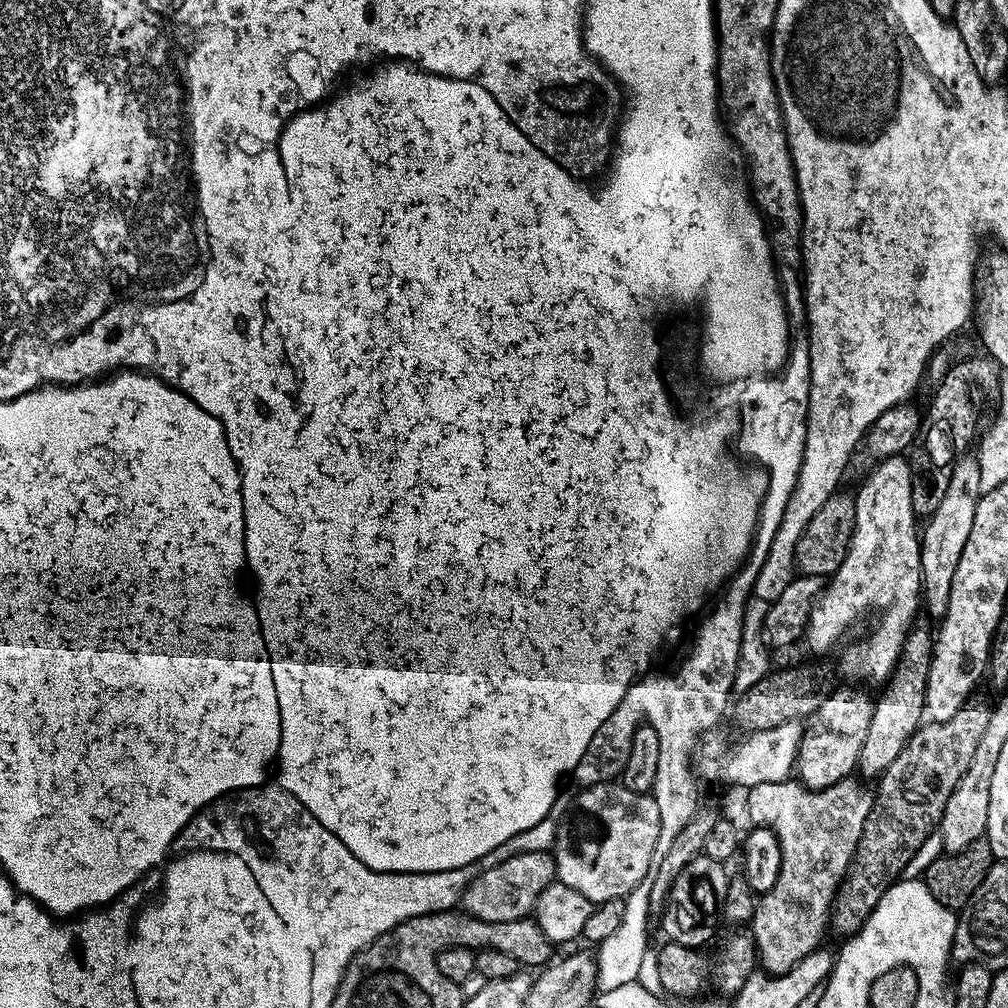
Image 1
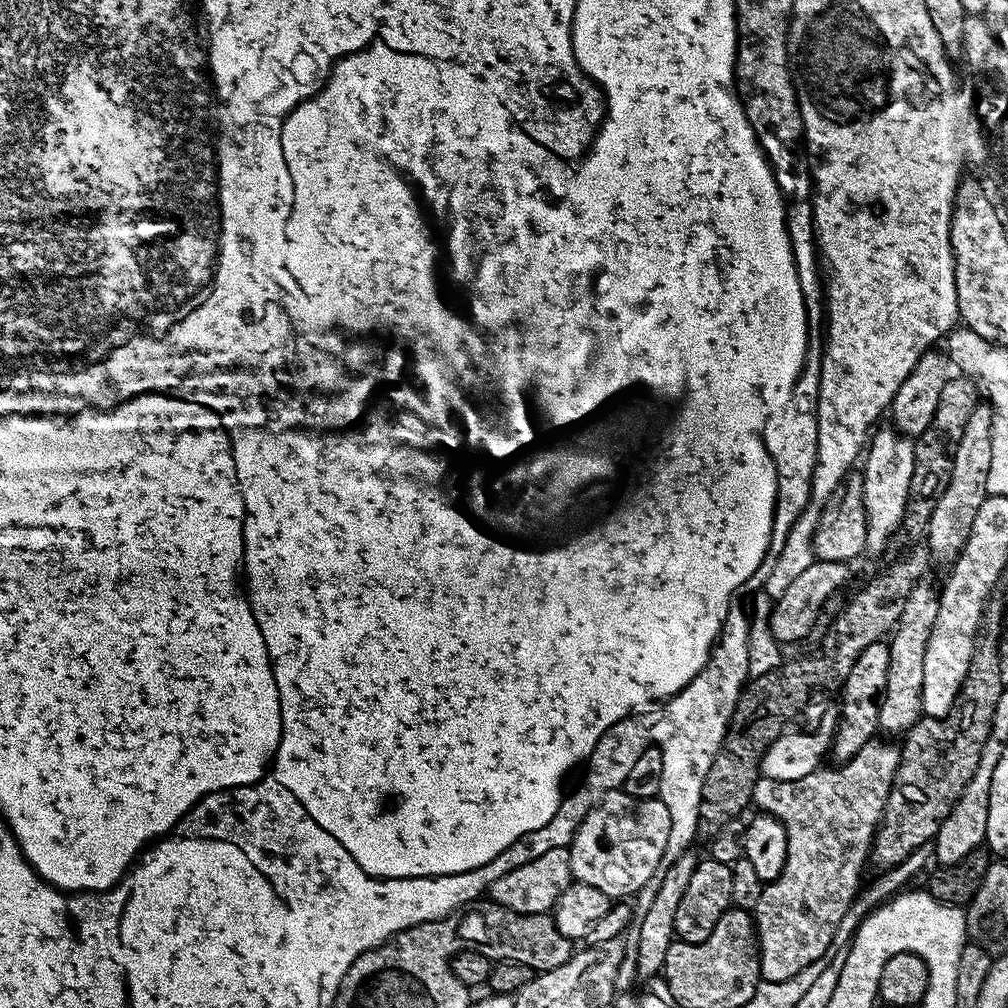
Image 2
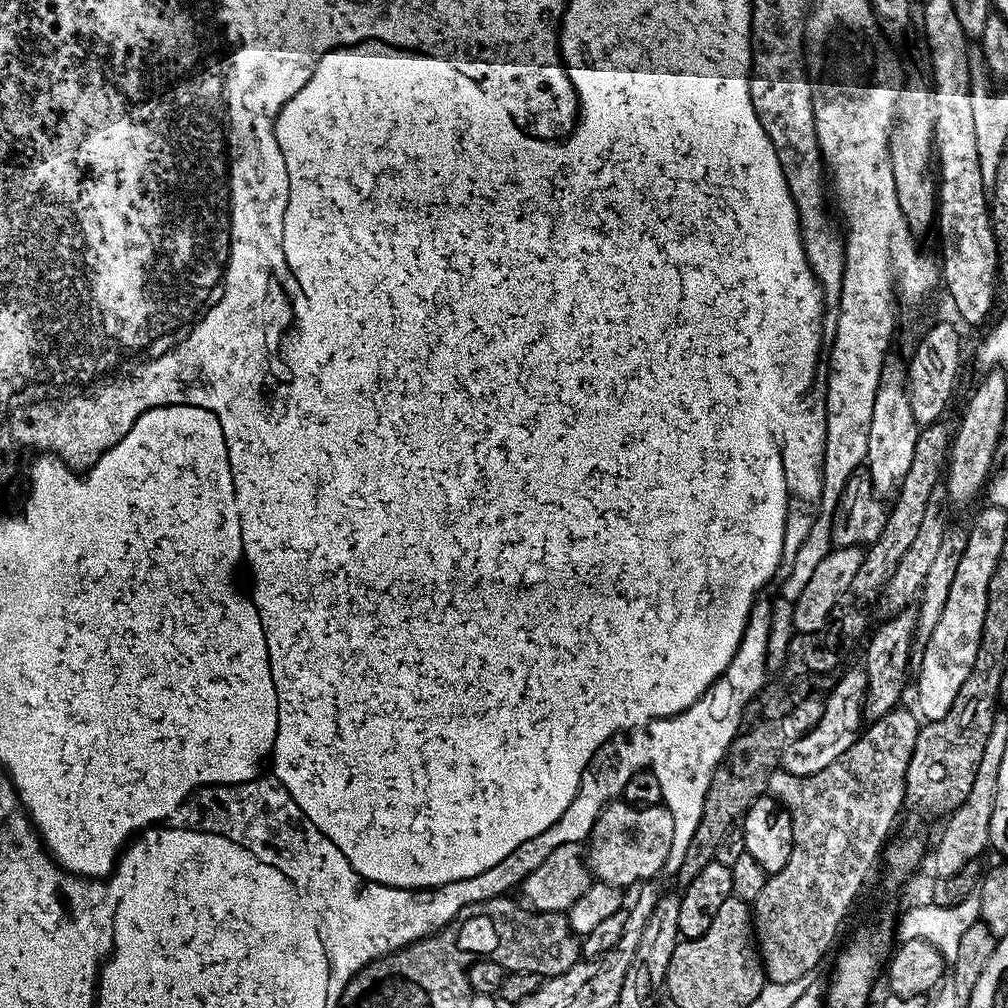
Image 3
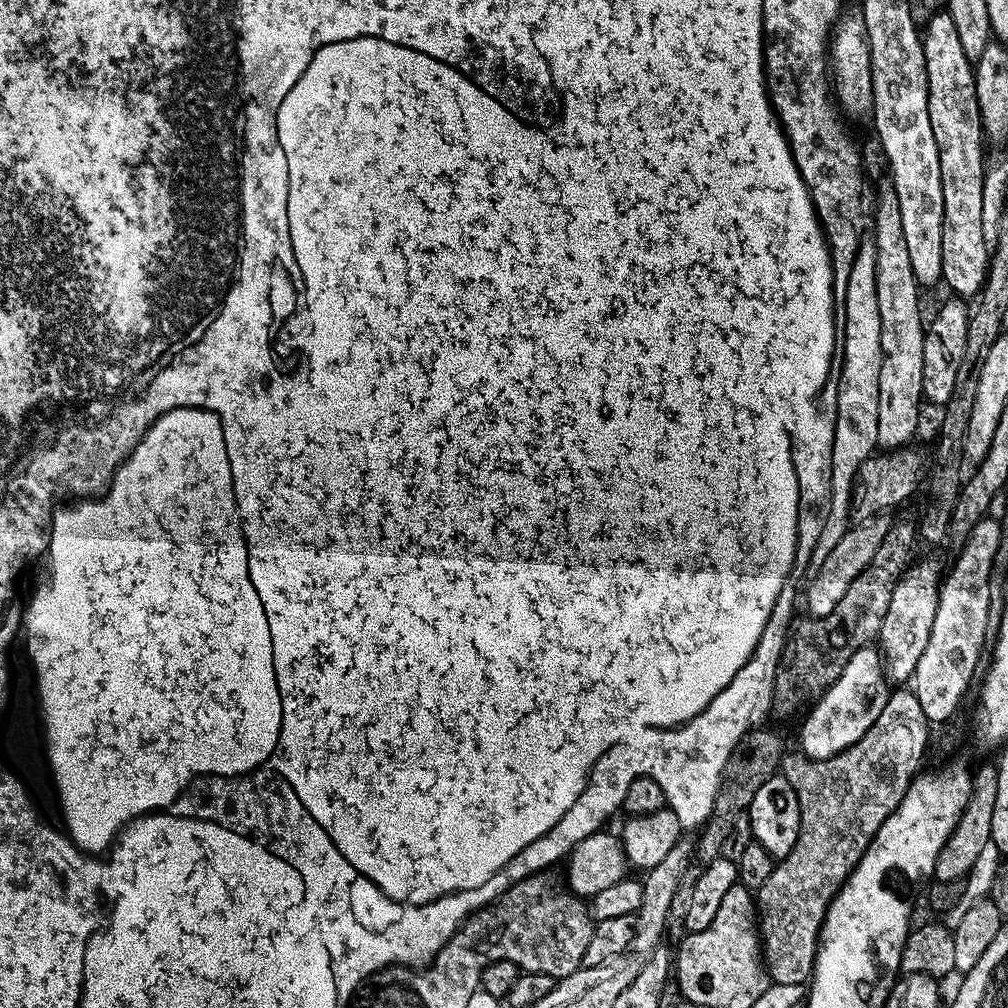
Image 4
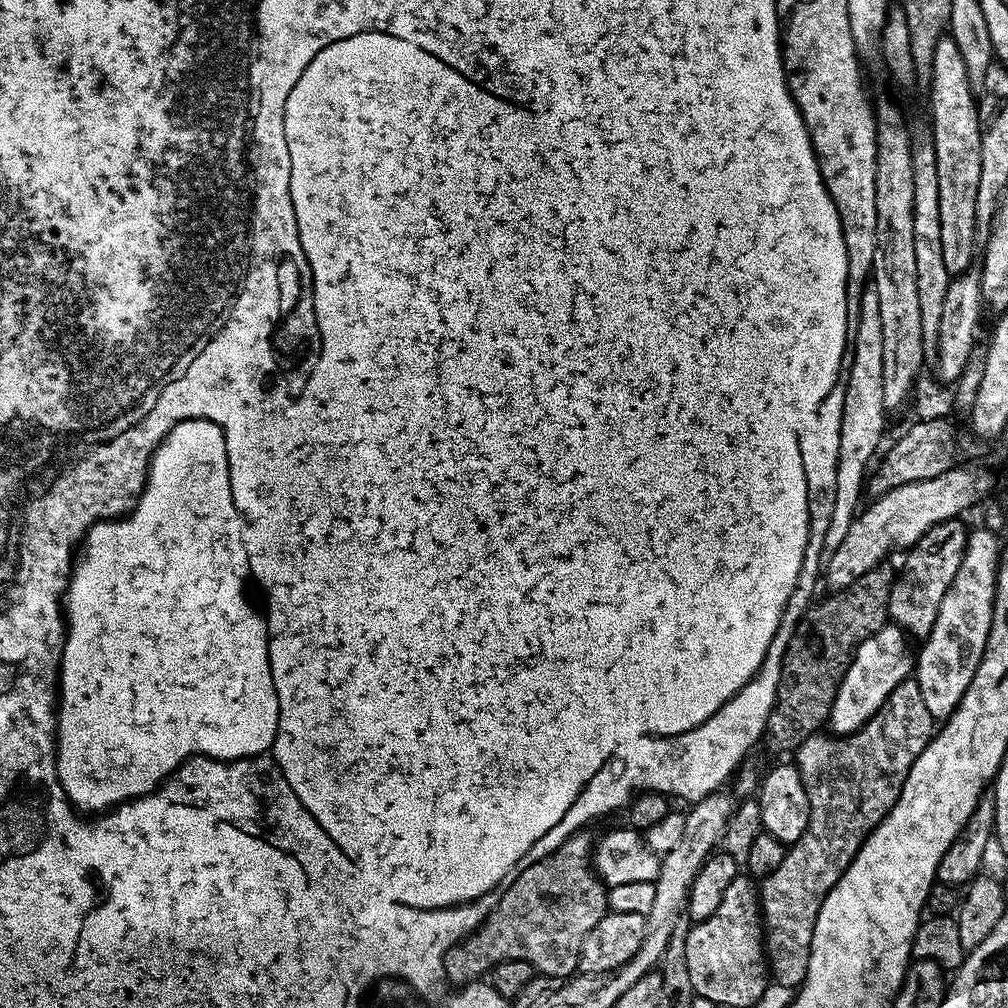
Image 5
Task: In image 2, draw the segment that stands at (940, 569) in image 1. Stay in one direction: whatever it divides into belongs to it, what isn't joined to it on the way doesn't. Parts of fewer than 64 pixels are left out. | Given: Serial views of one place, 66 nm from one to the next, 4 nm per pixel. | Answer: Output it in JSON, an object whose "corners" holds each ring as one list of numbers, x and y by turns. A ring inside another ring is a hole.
{"corners":[[988,402,977,403,974,414,966,420,966,430,962,430,962,442,958,442,958,450,952,455,950,482,938,498,938,506,934,506,934,514,930,514,926,543,933,561,938,565,950,566,960,557,962,546,966,546,966,538,970,534,970,526,974,526,974,517,982,502,990,495,986,486,986,478,990,474,990,446,992,445,992,405]]}

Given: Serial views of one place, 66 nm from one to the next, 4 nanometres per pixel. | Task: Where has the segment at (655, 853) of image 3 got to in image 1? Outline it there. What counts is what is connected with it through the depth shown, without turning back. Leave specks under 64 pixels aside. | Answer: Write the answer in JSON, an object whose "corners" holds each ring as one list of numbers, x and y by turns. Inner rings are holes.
{"corners":[[620,782,593,784,579,795,580,808,584,811,580,832,564,826,556,837,556,880,570,886,570,890,578,890,578,894,592,901,593,905,626,898,638,882,649,879,654,868,652,859,662,826,662,814,658,814,655,795,635,792]]}

